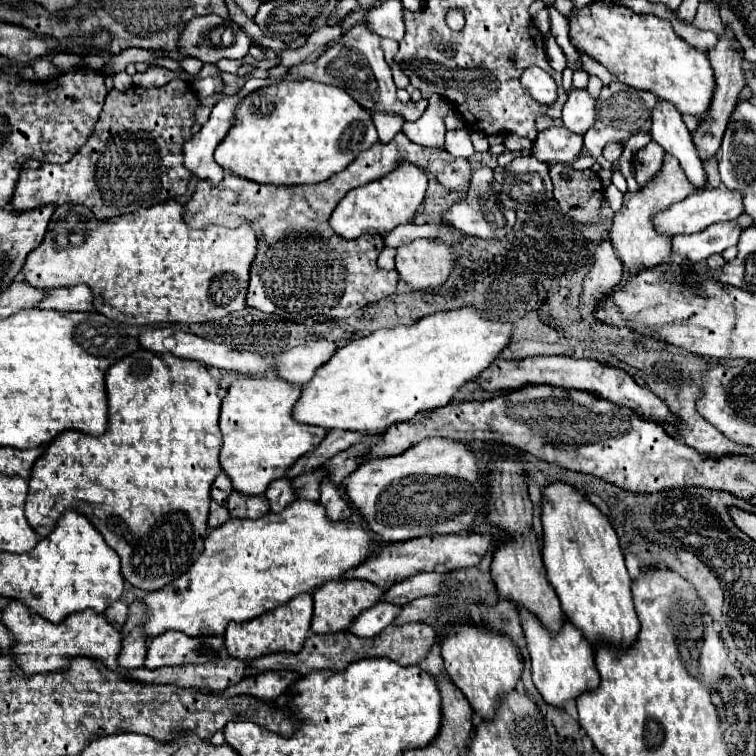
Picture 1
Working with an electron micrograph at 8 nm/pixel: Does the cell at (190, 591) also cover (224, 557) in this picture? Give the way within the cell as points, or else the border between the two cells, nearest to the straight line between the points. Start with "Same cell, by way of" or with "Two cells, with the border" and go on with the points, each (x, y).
Same cell, by way of (196, 595), (215, 563)

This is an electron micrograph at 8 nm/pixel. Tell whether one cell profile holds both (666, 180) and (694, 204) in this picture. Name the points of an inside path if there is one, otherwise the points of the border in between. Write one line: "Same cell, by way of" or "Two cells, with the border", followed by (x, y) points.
Two cells, with the border (672, 237), (657, 233), (653, 227), (652, 218), (658, 212), (668, 209), (673, 203), (682, 201), (701, 189)

